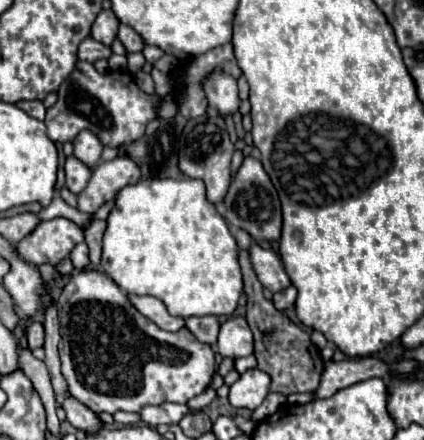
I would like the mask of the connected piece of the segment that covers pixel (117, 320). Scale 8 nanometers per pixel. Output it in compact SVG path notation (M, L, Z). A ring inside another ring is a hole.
M93 270L73 272L61 292L59 306L59 318L63 322L59 350L61 372L69 382L69 392L93 412L139 412L141 406L163 402L187 404L193 396L201 394L211 384L215 374L213 348L197 342L197 338L187 328L181 328L179 332L167 332L149 322L141 312L135 310L123 290L107 274Z

